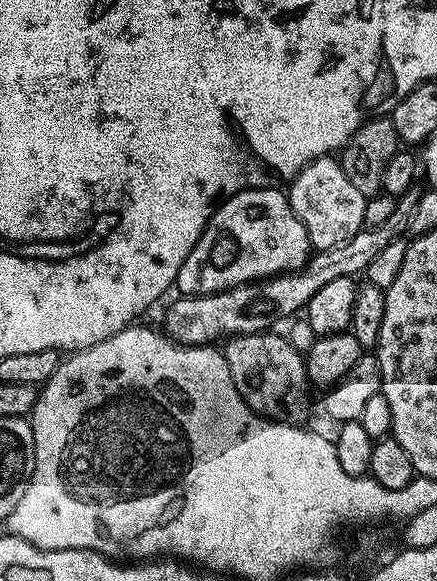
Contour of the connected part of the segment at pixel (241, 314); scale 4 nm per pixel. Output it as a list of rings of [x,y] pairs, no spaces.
[[[418,189],[406,190],[398,198],[395,211],[389,220],[358,230],[352,238],[333,248],[315,250],[302,270],[288,270],[285,274],[260,278],[258,282],[243,282],[216,294],[188,294],[176,297],[176,302],[167,310],[166,333],[173,336],[175,341],[182,342],[184,346],[210,346],[237,334],[257,334],[266,331],[274,327],[271,326],[274,322],[298,315],[310,298],[325,284],[341,277],[354,279],[357,274],[362,275],[388,244],[404,237],[407,221],[413,208],[417,208],[419,196]]]

